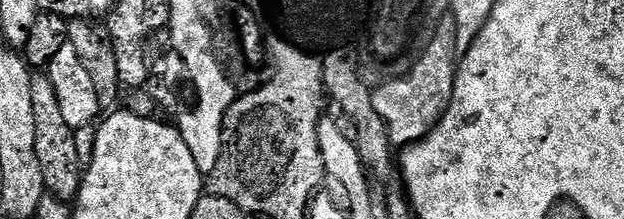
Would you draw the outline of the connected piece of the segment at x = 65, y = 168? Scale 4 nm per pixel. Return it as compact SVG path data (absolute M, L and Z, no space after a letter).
M46 73L32 74L29 97L33 97L37 161L41 161L41 177L44 188L61 200L74 200L75 196L79 194L79 185L83 182L85 170L85 167L77 159L74 140L75 128L65 122L65 117L61 113L61 105L57 102L57 93L53 90L53 81Z

